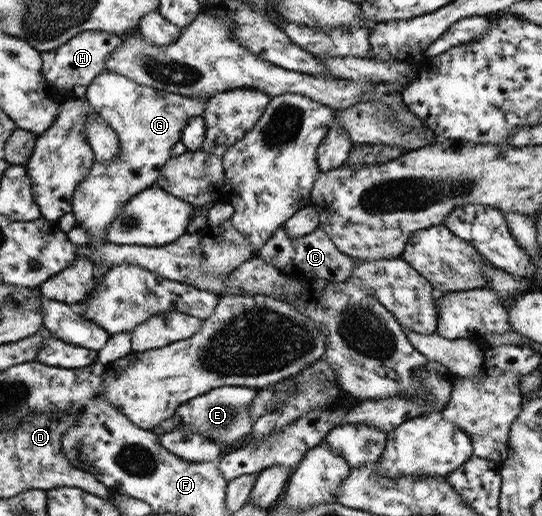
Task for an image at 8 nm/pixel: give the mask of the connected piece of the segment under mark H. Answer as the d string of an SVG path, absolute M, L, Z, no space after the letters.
M86 31L74 36L67 43L57 49L42 53L43 72L48 81L58 89L64 89L67 95L75 98L84 98L88 85L105 70L105 62L109 56L121 48L122 39L105 31Z

